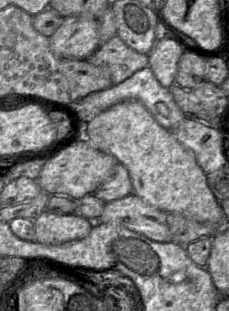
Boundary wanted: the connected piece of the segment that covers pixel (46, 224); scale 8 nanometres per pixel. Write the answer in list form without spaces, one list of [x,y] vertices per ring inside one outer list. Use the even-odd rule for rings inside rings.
[[[45,210],[34,220],[35,242],[60,245],[80,240],[89,235],[93,224],[77,213],[57,214]]]

